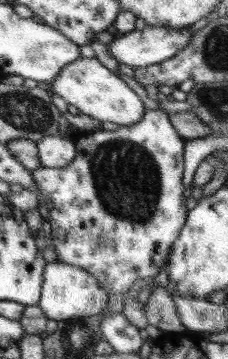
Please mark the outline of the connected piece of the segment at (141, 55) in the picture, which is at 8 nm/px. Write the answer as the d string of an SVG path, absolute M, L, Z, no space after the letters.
M146 25L146 28L117 35L107 47L118 63L144 67L172 58L189 45L194 33L190 28Z

